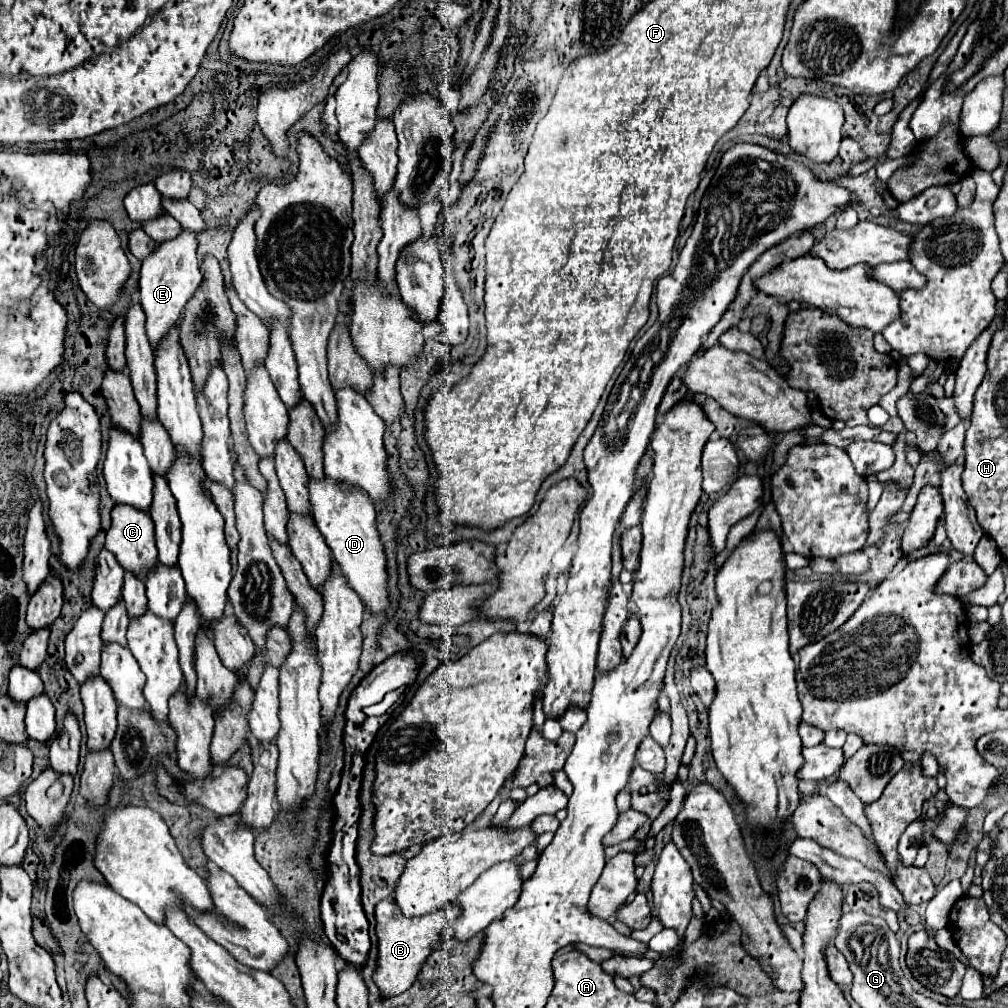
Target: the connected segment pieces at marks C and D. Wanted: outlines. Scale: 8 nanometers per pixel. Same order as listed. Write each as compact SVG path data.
M116 504L112 508L112 526L106 534L106 548L110 548L110 552L114 552L114 556L122 568L144 578L144 574L150 568L154 568L154 564L158 564L158 552L156 552L156 544L154 544L154 522L152 522L150 514L146 514L144 510L138 510L138 508L130 508L128 504Z
M324 476L322 480L308 478L308 492L316 526L330 546L334 560L340 564L340 572L348 578L350 586L358 592L370 612L382 612L388 606L386 556L376 530L376 512L368 494L358 486L338 484L330 476Z

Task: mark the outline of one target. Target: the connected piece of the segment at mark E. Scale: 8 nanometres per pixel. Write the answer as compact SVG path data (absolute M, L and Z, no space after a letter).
M182 230L176 238L158 242L154 252L150 252L142 260L140 304L146 312L146 332L152 348L156 348L158 340L174 326L174 322L182 314L182 308L186 306L186 300L190 300L190 296L194 294L194 288L198 288L198 284L202 282L196 250L198 250L198 240L194 232Z

